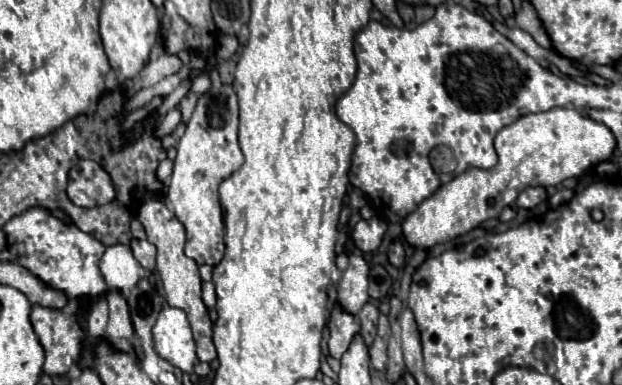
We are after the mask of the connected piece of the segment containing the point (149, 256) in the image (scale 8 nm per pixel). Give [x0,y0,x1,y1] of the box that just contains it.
[129,239,157,271]

